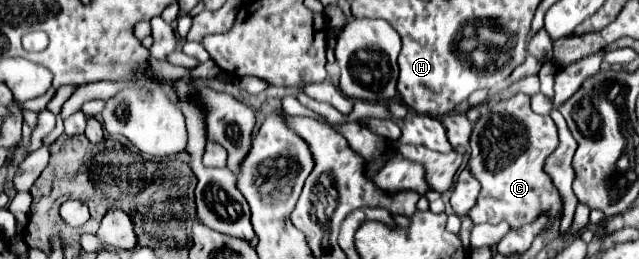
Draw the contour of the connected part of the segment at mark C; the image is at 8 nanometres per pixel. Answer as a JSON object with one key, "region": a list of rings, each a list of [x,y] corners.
{"region":[[[516,95],[508,101],[498,101],[496,105],[482,107],[482,115],[474,125],[472,137],[470,137],[470,171],[472,175],[482,183],[482,193],[476,203],[476,207],[470,211],[470,219],[474,225],[490,223],[496,225],[500,221],[508,221],[512,229],[522,229],[524,225],[532,223],[540,215],[548,217],[548,223],[544,231],[548,231],[556,221],[564,215],[564,201],[556,185],[550,181],[550,177],[544,173],[544,159],[556,149],[558,145],[558,133],[556,125],[548,115],[536,115],[530,109],[530,97],[528,95]]]}

